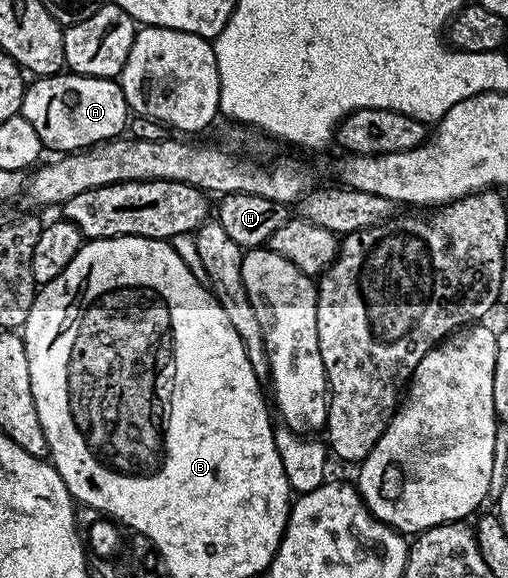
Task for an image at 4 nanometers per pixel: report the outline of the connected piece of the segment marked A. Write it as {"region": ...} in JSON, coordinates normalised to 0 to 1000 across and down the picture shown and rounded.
{"region":[[[124,125],[75,131],[65,140],[47,159],[39,201],[71,221],[71,235],[93,261],[152,263],[219,244],[250,223],[260,192],[226,137]]]}

